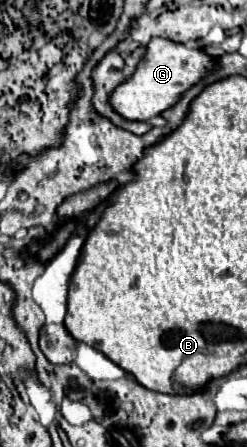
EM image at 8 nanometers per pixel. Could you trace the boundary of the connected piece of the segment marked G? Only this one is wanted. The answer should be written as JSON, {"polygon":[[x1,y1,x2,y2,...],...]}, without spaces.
{"polygon":[[151,40,147,44,145,58,137,64,137,70,131,80,119,84,111,96,111,104,115,112,119,112,127,120,151,120,161,112,175,106,181,96,195,84,199,84,205,76,221,70,219,60,209,56,201,48,191,48,185,44,177,44,171,40]]}

